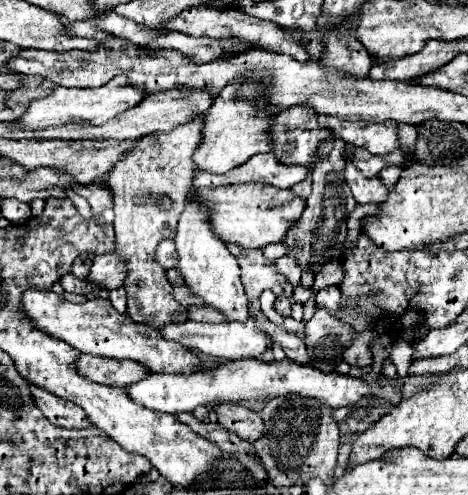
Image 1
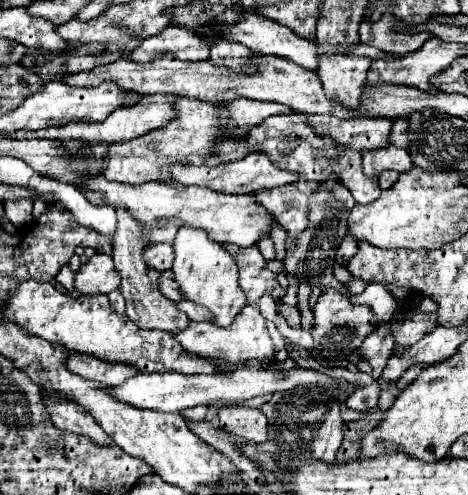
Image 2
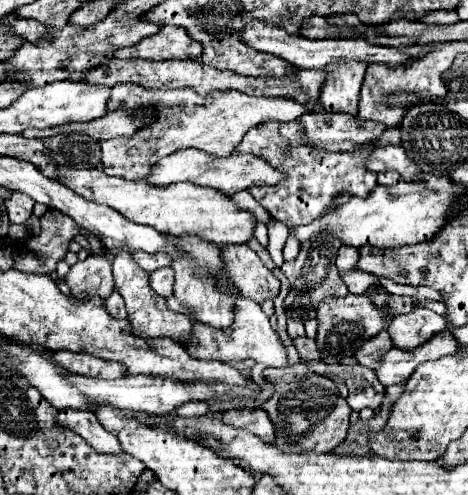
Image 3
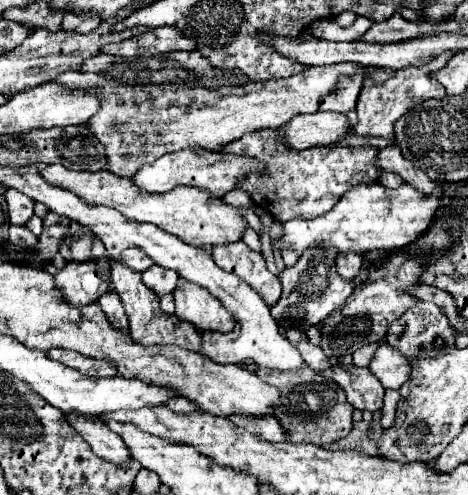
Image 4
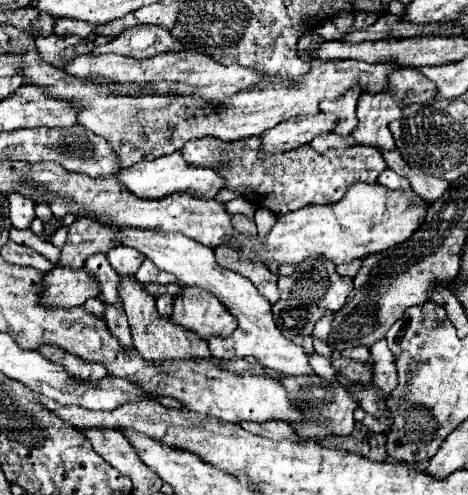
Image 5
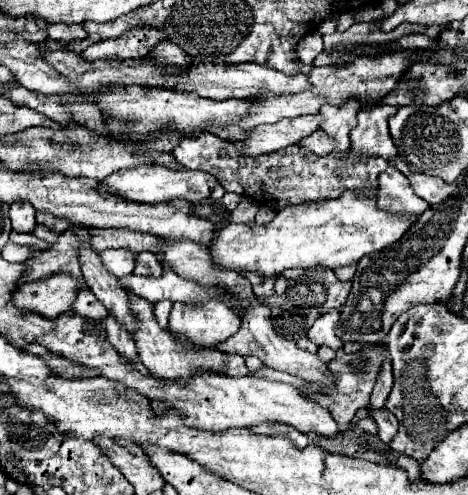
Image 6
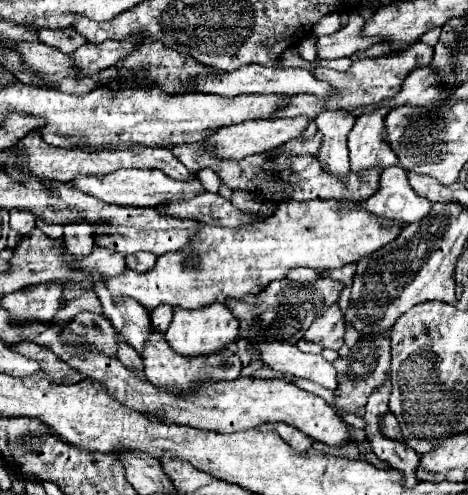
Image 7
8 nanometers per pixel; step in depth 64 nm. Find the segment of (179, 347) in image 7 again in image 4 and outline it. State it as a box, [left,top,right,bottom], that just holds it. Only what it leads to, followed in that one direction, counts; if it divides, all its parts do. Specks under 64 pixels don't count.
[174,280,235,332]

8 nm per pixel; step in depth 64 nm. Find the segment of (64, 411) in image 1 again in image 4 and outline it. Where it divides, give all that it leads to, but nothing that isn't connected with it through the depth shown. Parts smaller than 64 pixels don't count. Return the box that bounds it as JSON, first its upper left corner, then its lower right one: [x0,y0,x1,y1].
[66,414,132,466]

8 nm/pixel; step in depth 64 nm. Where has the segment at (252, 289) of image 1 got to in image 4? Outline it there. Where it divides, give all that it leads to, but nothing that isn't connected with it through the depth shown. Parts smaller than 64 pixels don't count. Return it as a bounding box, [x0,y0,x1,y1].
[212,240,282,306]

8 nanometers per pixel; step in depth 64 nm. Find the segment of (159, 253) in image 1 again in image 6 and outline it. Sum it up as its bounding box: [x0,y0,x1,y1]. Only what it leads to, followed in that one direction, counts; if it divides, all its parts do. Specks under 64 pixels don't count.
[98,250,134,278]

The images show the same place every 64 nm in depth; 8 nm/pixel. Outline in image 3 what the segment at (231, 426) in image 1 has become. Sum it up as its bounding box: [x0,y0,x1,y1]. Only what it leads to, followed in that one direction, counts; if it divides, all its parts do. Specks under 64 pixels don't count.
[222,408,276,442]

